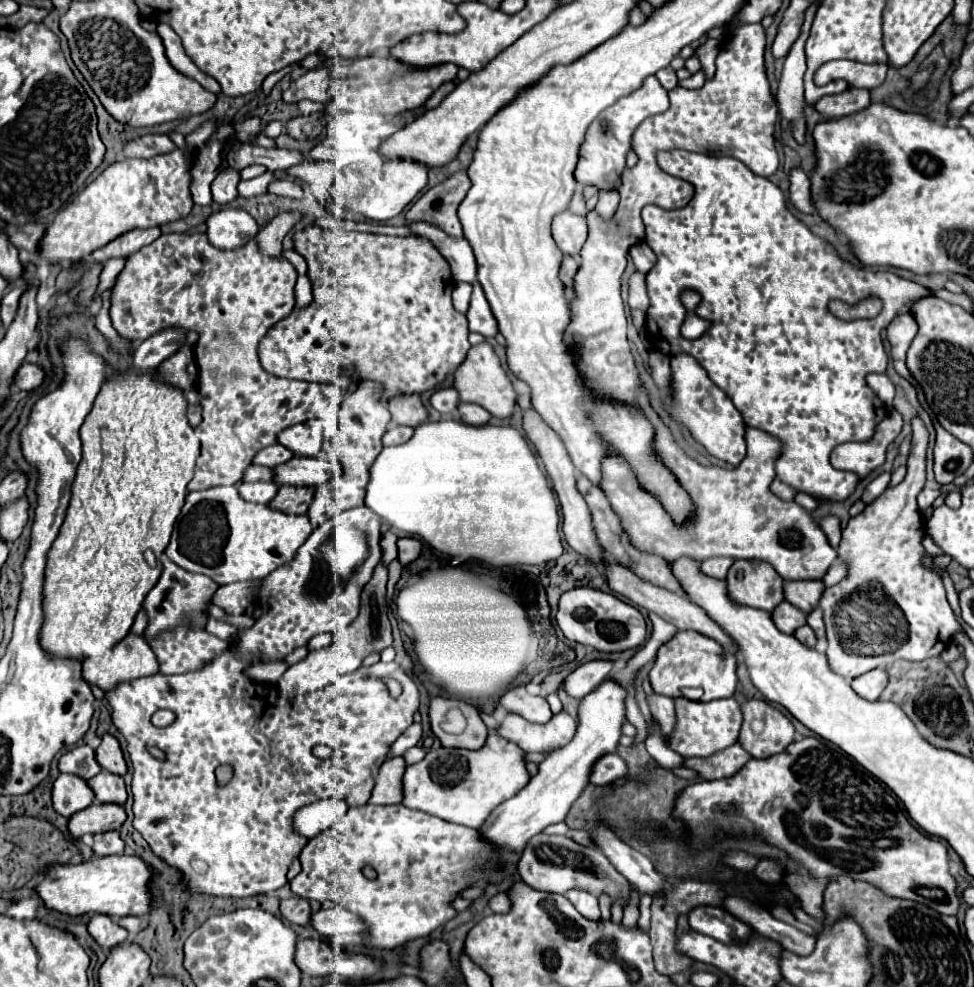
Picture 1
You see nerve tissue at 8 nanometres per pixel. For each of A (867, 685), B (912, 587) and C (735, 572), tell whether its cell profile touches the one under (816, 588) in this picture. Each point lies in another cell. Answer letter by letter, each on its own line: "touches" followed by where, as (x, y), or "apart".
A: apart
B: touches (820, 597)
C: touches (781, 590)

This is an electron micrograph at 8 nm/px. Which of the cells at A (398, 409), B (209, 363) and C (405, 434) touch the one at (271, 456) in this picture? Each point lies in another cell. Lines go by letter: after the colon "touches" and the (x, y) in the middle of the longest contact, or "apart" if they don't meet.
A: apart
B: touches (262, 448)
C: apart

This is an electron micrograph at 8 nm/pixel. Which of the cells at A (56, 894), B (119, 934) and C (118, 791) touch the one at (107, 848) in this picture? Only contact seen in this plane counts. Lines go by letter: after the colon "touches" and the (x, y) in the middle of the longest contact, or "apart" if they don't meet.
A: touches (109, 854)
B: apart
C: apart

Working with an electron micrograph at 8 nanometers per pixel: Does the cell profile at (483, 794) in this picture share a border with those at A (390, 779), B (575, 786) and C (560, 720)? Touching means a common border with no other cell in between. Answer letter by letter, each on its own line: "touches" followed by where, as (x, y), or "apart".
A: touches (401, 784)
B: touches (504, 801)
C: touches (511, 741)

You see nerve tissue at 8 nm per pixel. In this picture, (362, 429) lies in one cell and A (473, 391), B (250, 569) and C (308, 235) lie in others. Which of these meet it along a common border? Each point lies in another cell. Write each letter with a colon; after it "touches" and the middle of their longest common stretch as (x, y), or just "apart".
A: apart
B: touches (307, 510)
C: touches (380, 384)

